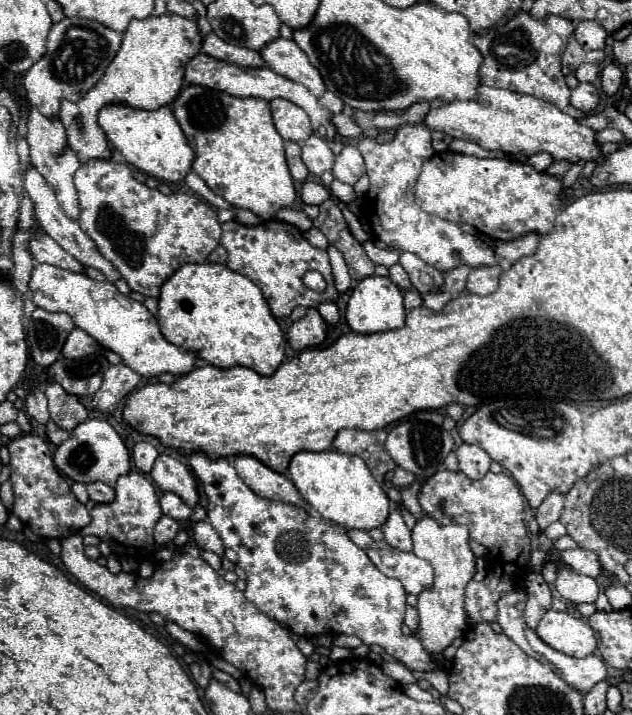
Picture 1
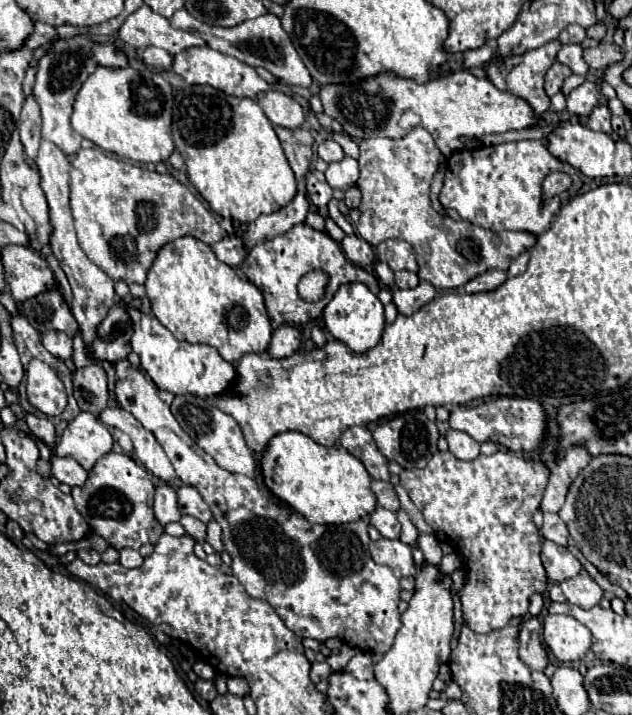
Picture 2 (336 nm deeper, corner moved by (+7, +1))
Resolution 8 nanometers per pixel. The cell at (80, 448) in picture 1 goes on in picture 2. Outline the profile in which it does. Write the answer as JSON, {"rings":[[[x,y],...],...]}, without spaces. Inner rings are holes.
{"rings":[[[80,413],[64,429],[56,455],[74,457],[86,471],[90,471],[96,461],[112,451],[112,435],[104,423],[100,423],[92,413]]]}

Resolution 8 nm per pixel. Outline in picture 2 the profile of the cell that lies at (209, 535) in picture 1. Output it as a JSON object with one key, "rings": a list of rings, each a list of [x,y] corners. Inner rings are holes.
{"rings":[[[182,515],[180,523],[182,523],[182,527],[186,529],[186,533],[192,535],[200,545],[204,543],[204,539],[206,539],[206,525],[204,525],[200,519],[190,517],[190,515]]]}

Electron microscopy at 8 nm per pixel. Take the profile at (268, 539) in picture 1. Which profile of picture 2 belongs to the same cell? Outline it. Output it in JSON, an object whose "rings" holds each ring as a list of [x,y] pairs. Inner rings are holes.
{"rings":[[[120,359],[116,365],[116,399],[122,409],[132,413],[146,429],[154,433],[154,437],[164,447],[166,455],[170,457],[176,477],[184,485],[192,485],[200,491],[204,501],[210,505],[214,519],[222,527],[222,541],[224,549],[232,557],[232,571],[246,587],[248,595],[254,599],[268,601],[274,611],[284,619],[286,627],[300,637],[312,637],[318,641],[326,639],[340,639],[360,651],[368,653],[386,653],[394,637],[400,629],[400,581],[386,565],[376,565],[368,551],[368,523],[354,521],[344,525],[314,525],[306,521],[300,513],[282,505],[280,501],[266,497],[266,491],[258,487],[258,483],[246,475],[230,473],[214,463],[214,459],[200,449],[188,433],[176,423],[170,407],[158,397],[158,387],[136,367],[130,365],[128,359]]]}

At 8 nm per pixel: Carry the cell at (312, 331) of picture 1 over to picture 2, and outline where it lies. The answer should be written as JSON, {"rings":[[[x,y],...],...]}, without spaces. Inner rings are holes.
{"rings":[[[280,325],[270,339],[268,355],[274,359],[288,357],[300,349],[300,331],[294,325]]]}

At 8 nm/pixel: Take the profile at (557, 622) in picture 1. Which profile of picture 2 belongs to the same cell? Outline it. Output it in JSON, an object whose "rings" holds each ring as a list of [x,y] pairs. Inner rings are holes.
{"rings":[[[546,615],[542,641],[562,663],[578,661],[592,645],[592,633],[570,615]]]}

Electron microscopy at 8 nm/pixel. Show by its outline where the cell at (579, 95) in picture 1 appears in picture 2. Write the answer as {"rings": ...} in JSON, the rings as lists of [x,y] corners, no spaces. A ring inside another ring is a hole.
{"rings":[[[584,81],[580,87],[576,87],[568,97],[568,113],[574,117],[588,117],[592,109],[600,103],[600,91],[594,83]]]}

